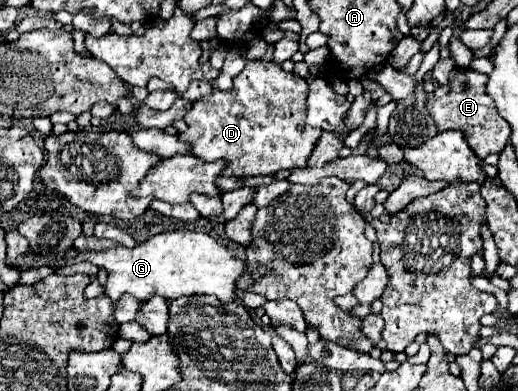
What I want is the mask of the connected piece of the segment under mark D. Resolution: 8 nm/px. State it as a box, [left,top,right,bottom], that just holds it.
[179,60,323,176]

